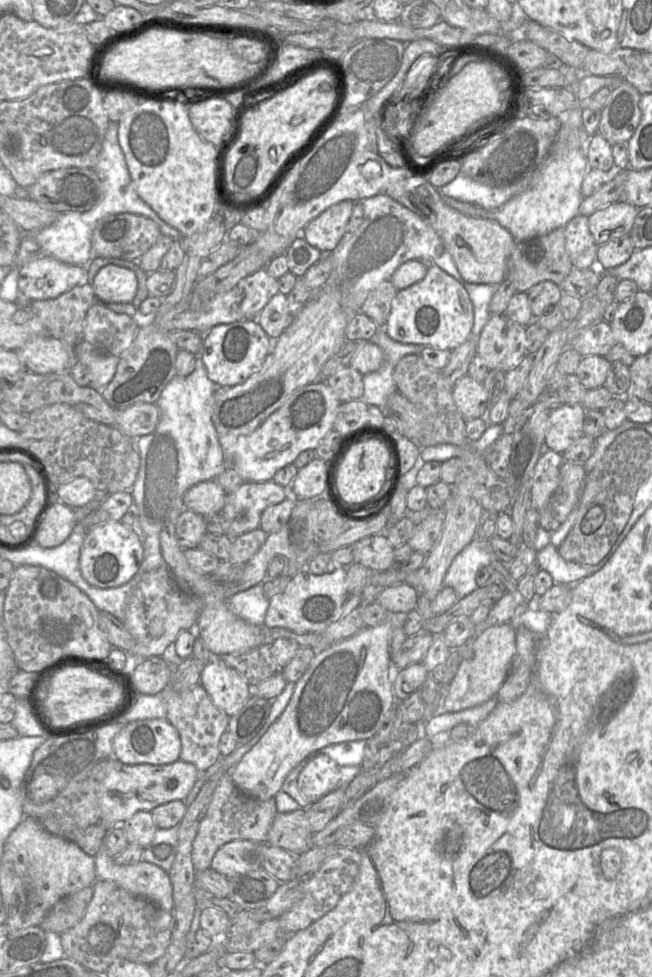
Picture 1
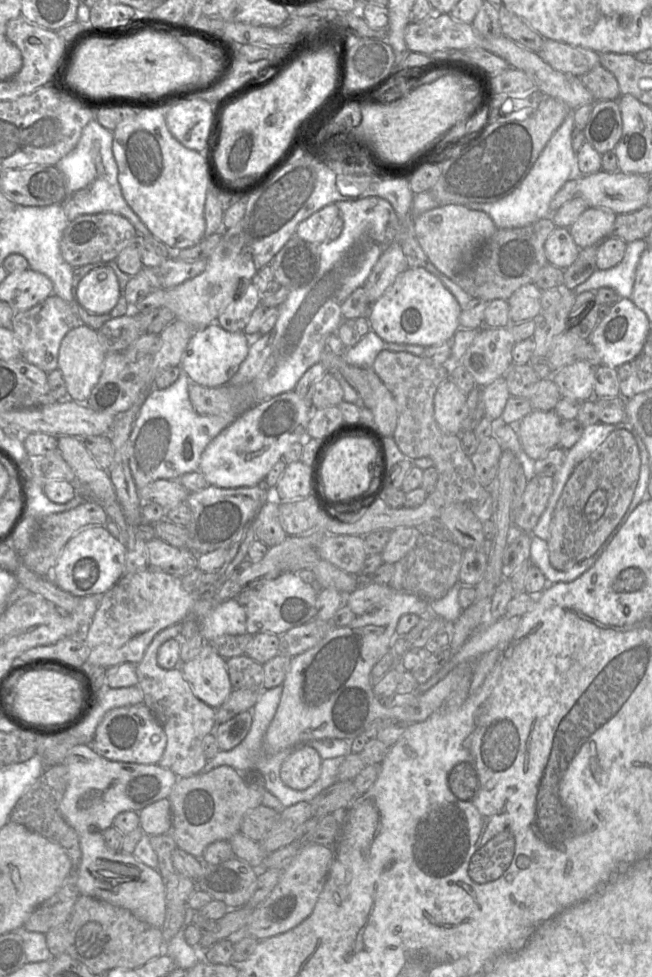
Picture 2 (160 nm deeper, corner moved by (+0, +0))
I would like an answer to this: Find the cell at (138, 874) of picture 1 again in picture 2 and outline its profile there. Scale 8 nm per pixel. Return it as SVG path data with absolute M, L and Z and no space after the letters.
M90 745L72 748L64 764L68 769L68 782L60 811L79 837L82 859L77 886L80 895L123 908L139 920L162 928L167 909L165 880L158 869L150 868L132 854L110 850L104 841L104 832L113 826L118 814L139 812L158 800L168 798L178 776L158 764L110 761L96 753Z

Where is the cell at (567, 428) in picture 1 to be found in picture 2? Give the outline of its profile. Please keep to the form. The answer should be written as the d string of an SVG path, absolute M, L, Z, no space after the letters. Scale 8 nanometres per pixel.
M533 411L514 425L525 454L536 461L557 447L563 420L555 411Z

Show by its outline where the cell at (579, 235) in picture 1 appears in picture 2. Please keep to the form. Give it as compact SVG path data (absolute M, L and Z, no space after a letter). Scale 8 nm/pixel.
M555 228L544 244L549 264L565 269L577 258L580 248L574 242L568 228Z

